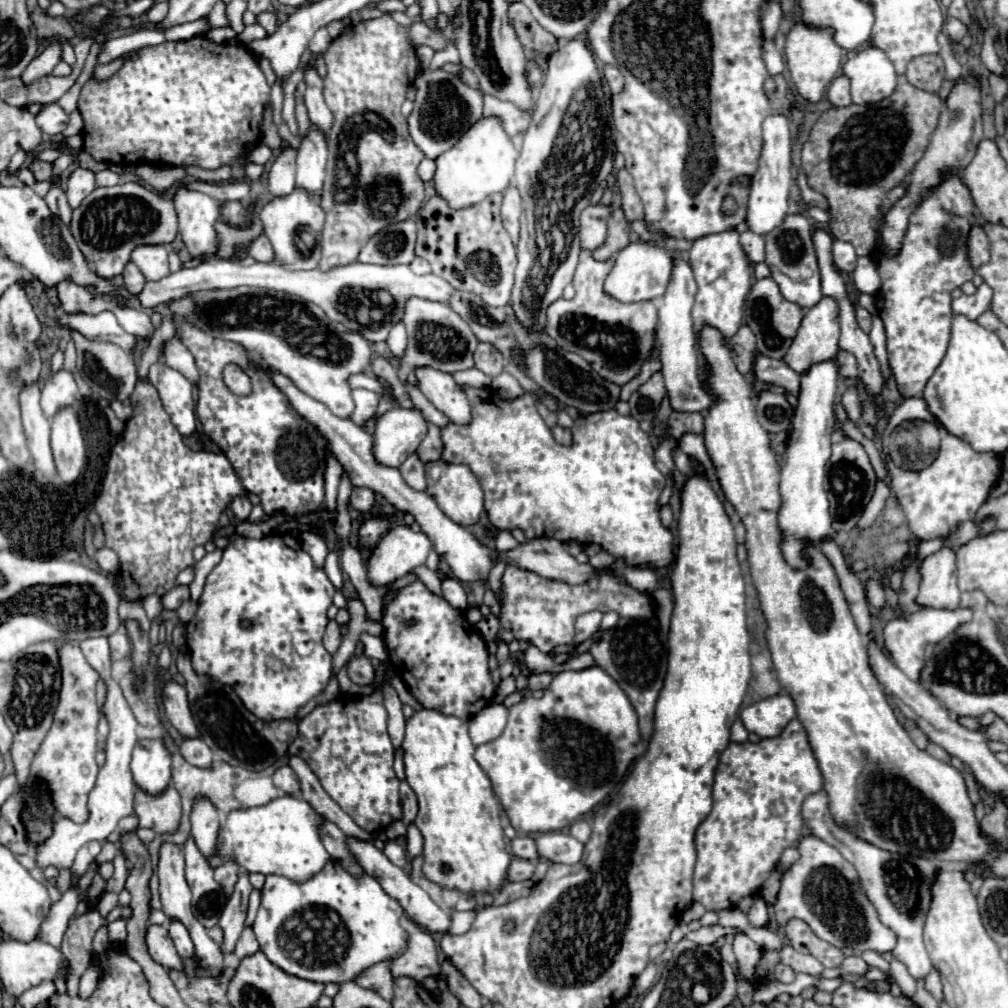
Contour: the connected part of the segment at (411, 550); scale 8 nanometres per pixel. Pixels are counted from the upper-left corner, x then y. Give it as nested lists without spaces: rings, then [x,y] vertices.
[[[396,526],[372,552],[366,572],[372,586],[392,584],[392,580],[422,566],[432,550],[430,538],[420,530],[414,532],[410,526]]]

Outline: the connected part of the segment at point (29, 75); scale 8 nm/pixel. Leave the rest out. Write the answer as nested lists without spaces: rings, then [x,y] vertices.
[[[54,42],[48,44],[48,48],[46,48],[42,54],[38,54],[38,56],[32,60],[32,64],[28,64],[28,68],[26,68],[24,74],[22,74],[22,82],[28,86],[28,84],[32,84],[32,82],[38,80],[38,78],[48,76],[48,74],[54,70],[54,66],[60,62],[60,58],[62,58],[60,46],[54,44]]]

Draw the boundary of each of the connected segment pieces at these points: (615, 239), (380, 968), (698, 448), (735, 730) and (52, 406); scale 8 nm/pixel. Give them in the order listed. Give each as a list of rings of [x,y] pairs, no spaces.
[[[616,208],[610,222],[608,222],[608,240],[604,246],[600,246],[598,250],[592,252],[592,256],[596,260],[608,260],[612,256],[616,256],[616,252],[620,252],[622,248],[626,248],[632,242],[630,236],[630,222],[624,216],[622,208]]]
[[[390,960],[380,962],[368,970],[364,970],[358,978],[356,984],[360,984],[362,988],[374,990],[376,994],[380,994],[384,1000],[392,1000],[392,978],[390,978]]]
[[[684,434],[680,440],[678,440],[678,448],[682,452],[686,452],[688,456],[694,456],[700,464],[704,464],[706,468],[712,468],[710,464],[710,456],[704,448],[704,438],[702,436],[696,436],[696,434]]]
[[[736,720],[736,722],[732,724],[732,728],[730,728],[730,740],[732,740],[732,742],[746,742],[746,740],[748,740],[748,732],[746,732],[746,728],[742,726],[740,720]]]
[[[68,370],[56,372],[42,388],[42,410],[48,418],[52,418],[60,408],[72,406],[78,394],[78,386],[74,374]]]

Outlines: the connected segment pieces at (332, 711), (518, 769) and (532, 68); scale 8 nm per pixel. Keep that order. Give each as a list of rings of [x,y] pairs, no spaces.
[[[380,692],[354,702],[332,700],[330,704],[314,708],[298,722],[298,738],[288,748],[288,756],[306,760],[328,796],[366,832],[382,830],[392,820],[402,818],[398,796],[400,780],[392,768],[394,746],[386,732],[386,724],[388,712]]]
[[[592,666],[592,668],[586,668],[586,670],[580,670],[580,672],[560,672],[558,676],[554,676],[554,680],[550,682],[550,686],[544,690],[544,696],[542,698],[524,698],[522,702],[518,702],[516,706],[510,708],[508,712],[508,724],[504,728],[504,732],[492,740],[492,742],[486,742],[482,746],[476,748],[476,762],[480,764],[480,768],[486,772],[486,776],[490,778],[492,782],[492,788],[494,788],[494,794],[500,798],[500,804],[504,806],[506,814],[510,816],[510,822],[512,826],[516,828],[516,832],[520,834],[534,834],[534,832],[552,832],[552,830],[562,830],[566,826],[570,826],[576,818],[580,818],[582,814],[590,812],[596,804],[600,804],[624,778],[628,766],[640,756],[644,754],[648,748],[646,740],[640,736],[638,732],[638,716],[628,700],[628,696],[620,690],[620,686],[598,666]]]
[[[528,60],[528,80],[530,80],[530,84],[532,84],[532,86],[542,84],[542,80],[544,80],[542,70],[538,68],[538,64],[536,64],[534,60]]]

